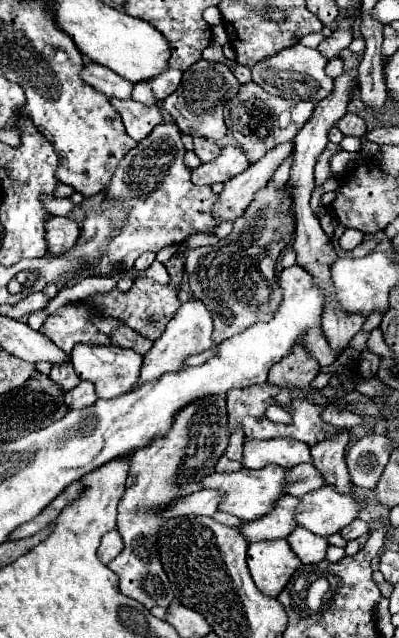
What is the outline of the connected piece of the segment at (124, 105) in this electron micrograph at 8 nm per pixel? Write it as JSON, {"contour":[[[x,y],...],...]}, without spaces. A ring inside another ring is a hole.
{"contour":[[[110,99],[110,103],[120,113],[128,135],[136,141],[142,141],[158,123],[162,123],[158,105],[144,105],[134,99]]]}

